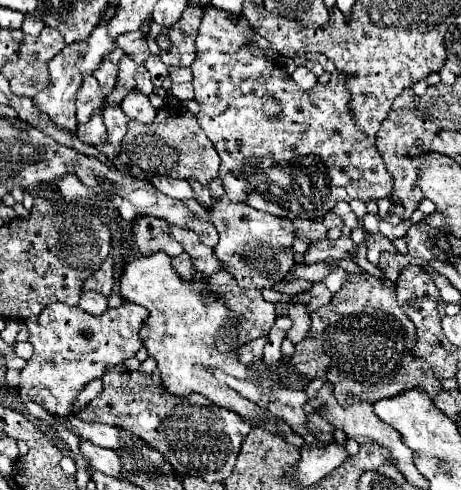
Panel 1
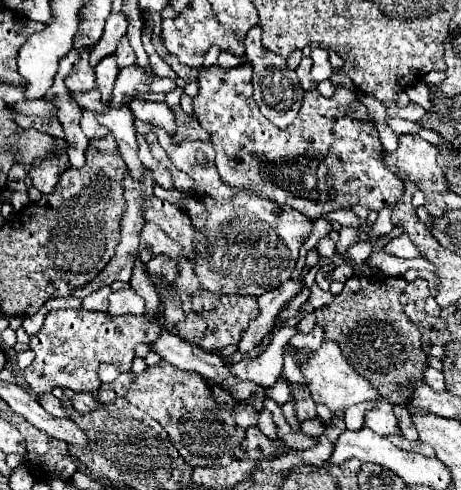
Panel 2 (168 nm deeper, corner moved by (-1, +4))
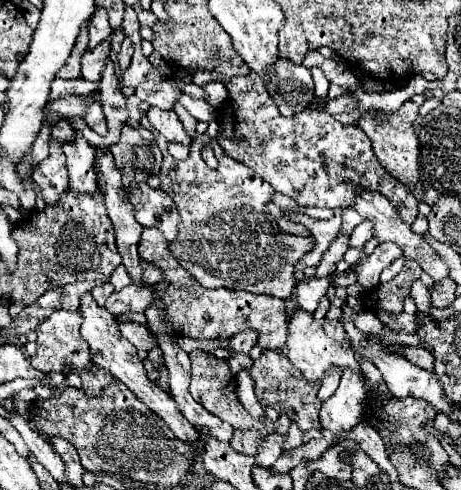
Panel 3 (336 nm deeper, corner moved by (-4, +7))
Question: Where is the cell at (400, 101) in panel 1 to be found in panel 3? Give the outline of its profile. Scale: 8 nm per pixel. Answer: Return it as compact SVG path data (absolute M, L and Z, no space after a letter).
M409 100L403 104L397 112L389 114L381 124L371 116L361 116L357 126L369 136L371 140L371 148L377 156L377 160L381 162L381 166L397 180L401 180L405 186L411 188L411 192L417 196L417 200L423 200L423 190L421 190L421 168L419 168L419 140L415 136L413 129L413 121L419 116L419 108L412 101Z

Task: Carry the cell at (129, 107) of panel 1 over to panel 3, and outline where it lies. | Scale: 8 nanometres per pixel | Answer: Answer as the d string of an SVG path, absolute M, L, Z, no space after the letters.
M151 108L149 110L149 122L169 142L179 142L179 144L191 146L191 138L187 136L179 116L173 110L165 112L165 110L159 110L159 108Z

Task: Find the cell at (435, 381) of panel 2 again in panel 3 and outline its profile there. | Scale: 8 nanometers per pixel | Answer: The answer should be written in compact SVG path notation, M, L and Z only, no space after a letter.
M407 346L407 348L403 348L403 356L405 356L409 362L413 362L415 366L433 372L433 356L431 356L431 352L427 352L425 348Z

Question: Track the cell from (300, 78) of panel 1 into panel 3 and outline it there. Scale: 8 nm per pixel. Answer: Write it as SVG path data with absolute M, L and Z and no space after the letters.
M313 68L313 78L315 78L315 96L325 100L327 98L327 90L329 90L329 82L323 76L323 72L319 68Z

